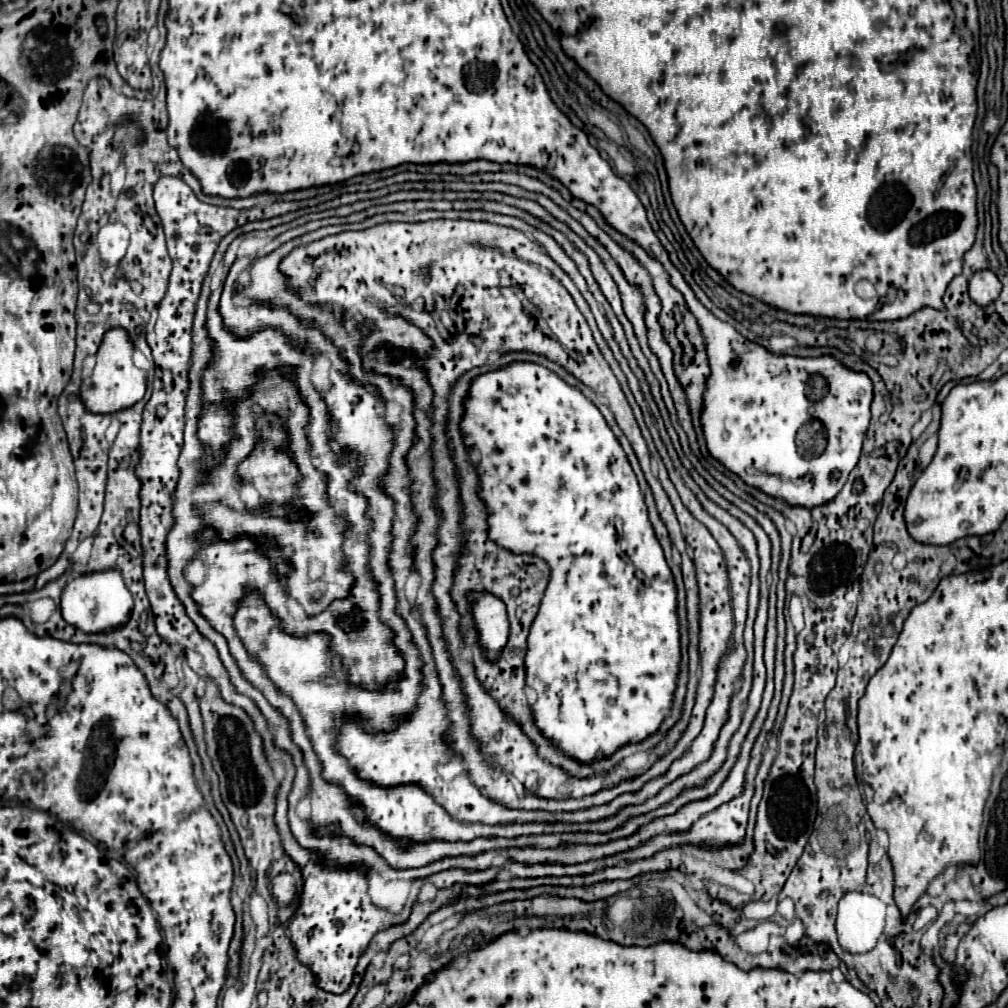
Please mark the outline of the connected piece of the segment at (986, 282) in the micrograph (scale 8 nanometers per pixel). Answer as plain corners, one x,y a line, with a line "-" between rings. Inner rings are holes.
990,269
974,273
970,277
970,283
968,283
970,299
980,307
986,307
986,305
994,303
1000,295
1000,289
1002,289
1002,283
998,281
998,277

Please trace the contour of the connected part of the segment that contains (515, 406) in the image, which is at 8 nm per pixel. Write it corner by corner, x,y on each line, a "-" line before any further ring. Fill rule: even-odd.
512,363
500,371
480,375
472,381
470,395
466,397
466,415
462,419
462,431
464,431
464,443
470,449
476,449
482,453
482,459
476,465
476,469
482,479
480,497
486,501
486,507
488,507
488,523
492,525
492,537
498,537
498,543
508,545
512,553
536,553
538,557
544,557
544,561
548,561
552,569
544,603
540,605
540,611
528,635
526,669
528,669
528,687
534,687
538,693
538,701
532,705
536,725
566,755
580,761
594,761
594,755
598,751
606,757
626,743
646,739
650,733
654,733
660,727
664,717
670,713
672,693
676,691
676,677
680,669
676,587
674,587
670,567
660,549
660,543
656,541
654,529
648,521
648,509
644,505
644,497
640,493
636,475
628,465
628,459
624,457
624,451
616,441
612,429
604,421
602,413
576,387
566,385
550,369
536,363

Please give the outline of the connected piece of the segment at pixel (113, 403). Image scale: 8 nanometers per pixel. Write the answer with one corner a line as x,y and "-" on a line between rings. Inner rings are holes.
116,327
110,329
104,339
102,345
96,353
96,367
92,371
92,377
82,381
82,401
84,405
88,405
88,409
92,409
92,413
116,413
122,411
126,407
132,407
136,401
140,401
144,397
146,391
146,371
138,369
132,361
136,347
128,335
126,329

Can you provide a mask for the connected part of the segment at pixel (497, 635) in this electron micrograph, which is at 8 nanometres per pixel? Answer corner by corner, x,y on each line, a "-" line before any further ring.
476,593
472,595
472,613
486,657
496,659
508,641
508,617
504,603
492,593

